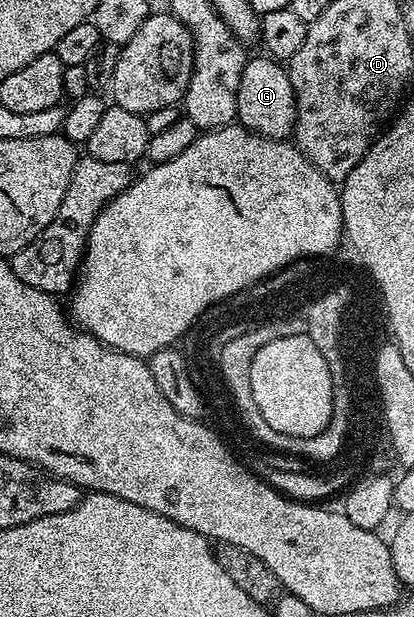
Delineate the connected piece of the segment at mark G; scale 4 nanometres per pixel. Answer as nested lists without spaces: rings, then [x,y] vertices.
[[[260,55],[252,56],[245,63],[241,71],[241,83],[237,87],[237,121],[245,129],[253,133],[260,133],[262,137],[268,137],[274,141],[290,138],[295,131],[295,92],[293,83],[289,79],[286,68],[274,57]]]

